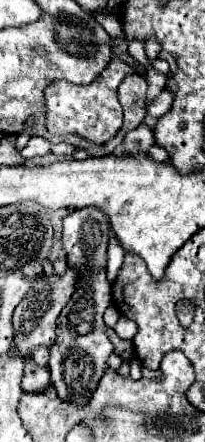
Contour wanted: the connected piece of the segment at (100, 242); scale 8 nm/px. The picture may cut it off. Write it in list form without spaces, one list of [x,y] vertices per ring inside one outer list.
[[[97,207],[73,209],[63,219],[63,249],[67,251],[67,267],[77,273],[75,293],[69,297],[57,321],[57,341],[49,349],[49,373],[57,395],[73,405],[85,405],[91,389],[97,387],[105,373],[107,359],[113,345],[105,333],[103,313],[113,303],[111,285],[105,277],[107,245],[109,245],[109,217]]]

